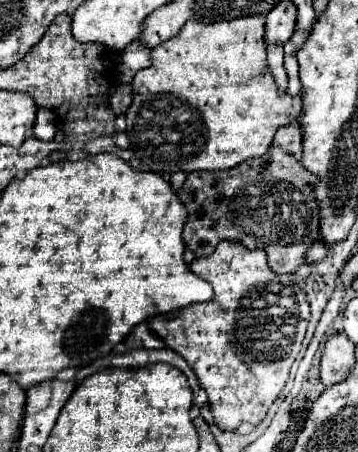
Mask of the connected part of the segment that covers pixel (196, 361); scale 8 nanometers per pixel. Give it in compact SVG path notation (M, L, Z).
M232 240L220 241L214 254L196 258L190 264L190 269L214 288L214 298L206 304L188 306L174 316L158 314L148 322L148 326L168 348L176 350L188 360L200 380L200 386L208 394L214 422L222 430L236 430L242 422L256 426L264 420L268 408L280 396L288 380L290 366L298 356L310 316L306 294L298 284L288 282L290 276L282 278L270 268L264 250L250 250Z

